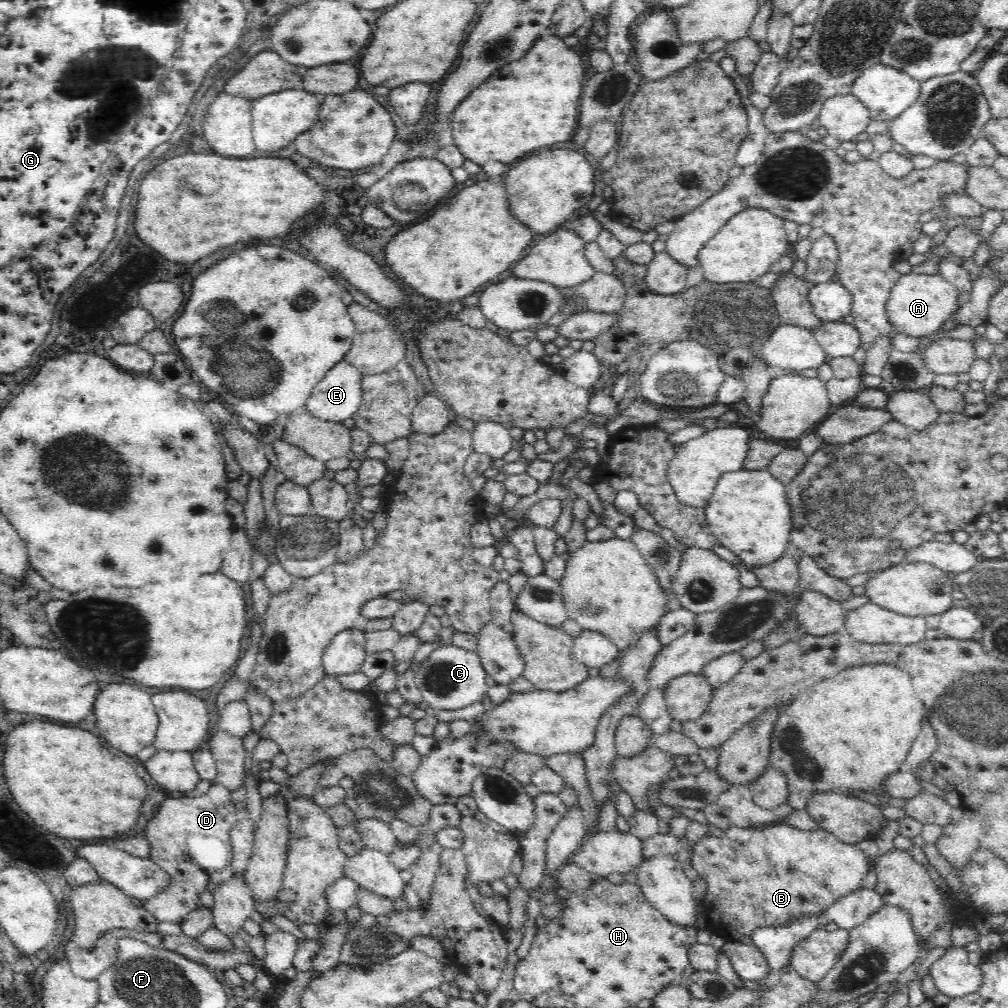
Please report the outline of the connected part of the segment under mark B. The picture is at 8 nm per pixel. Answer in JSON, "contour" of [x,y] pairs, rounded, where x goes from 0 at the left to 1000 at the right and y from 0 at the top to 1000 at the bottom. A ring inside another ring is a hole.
{"contour":[[[778,817],[747,822],[746,831],[741,836],[702,827],[685,837],[682,832],[675,833],[664,825],[653,825],[636,836],[641,852],[653,848],[672,849],[676,843],[686,843],[686,859],[700,874],[700,885],[693,895],[693,903],[701,913],[700,921],[720,934],[746,930],[748,923],[753,921],[778,919],[798,909],[815,907],[830,893],[855,881],[855,874],[866,858],[866,853],[853,841],[836,836],[820,823],[794,823]]]}

